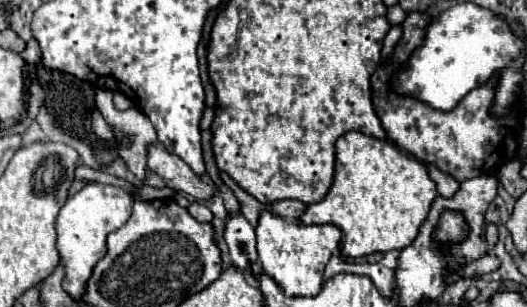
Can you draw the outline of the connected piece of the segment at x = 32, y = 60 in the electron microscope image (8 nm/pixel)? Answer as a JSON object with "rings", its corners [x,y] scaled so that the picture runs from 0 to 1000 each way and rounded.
{"rings":[[[66,127],[51,134],[51,153],[36,173],[55,212],[66,212],[70,199],[78,199],[78,166],[74,166],[74,140]]]}

